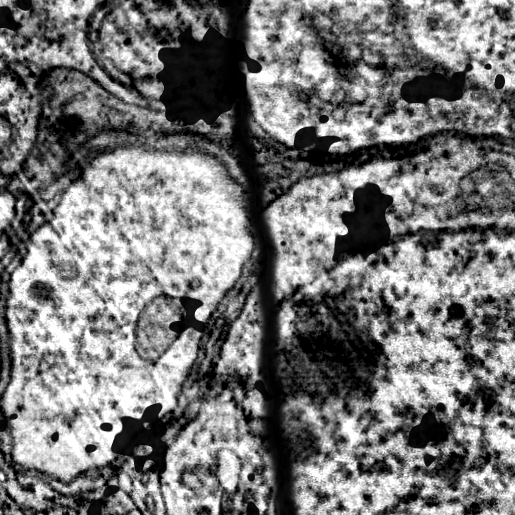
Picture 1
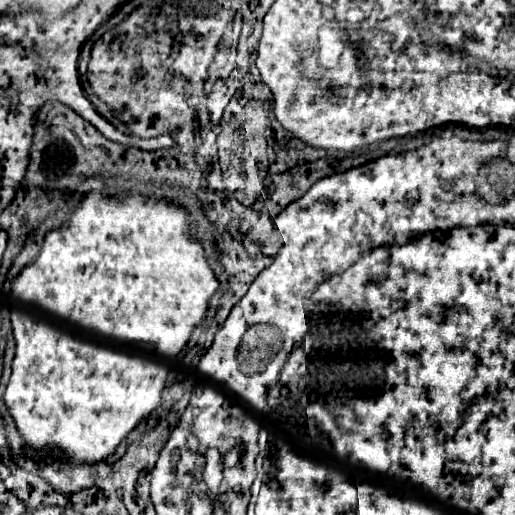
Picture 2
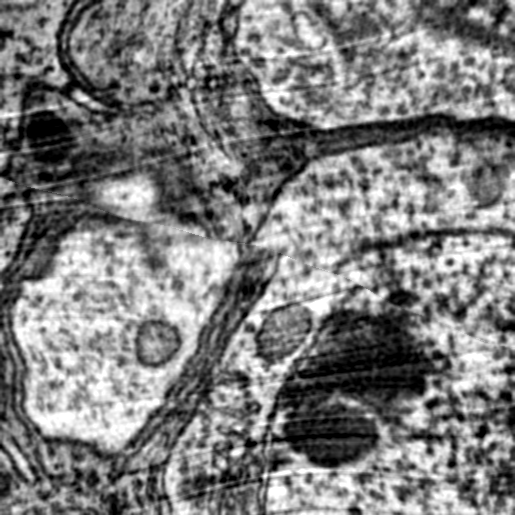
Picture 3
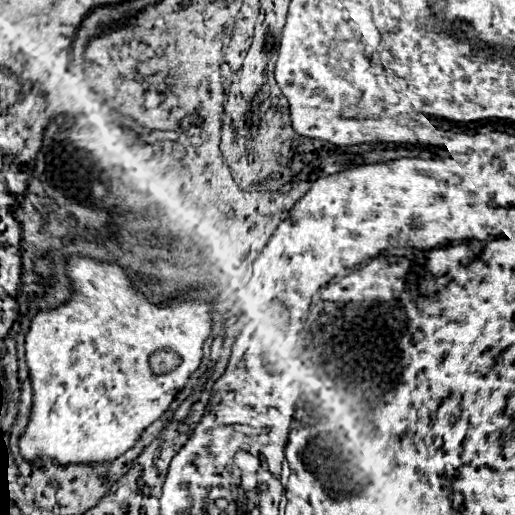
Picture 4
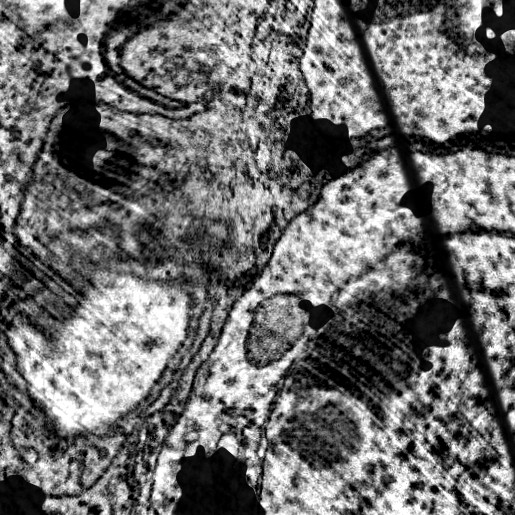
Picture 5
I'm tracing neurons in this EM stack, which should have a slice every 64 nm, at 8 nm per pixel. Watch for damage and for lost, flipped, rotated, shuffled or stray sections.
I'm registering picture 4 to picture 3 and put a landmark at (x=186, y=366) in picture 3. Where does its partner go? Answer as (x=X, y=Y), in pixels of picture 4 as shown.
(x=192, y=379)

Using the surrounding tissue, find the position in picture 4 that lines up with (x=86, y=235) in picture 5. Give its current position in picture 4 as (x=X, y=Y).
(x=99, y=265)

